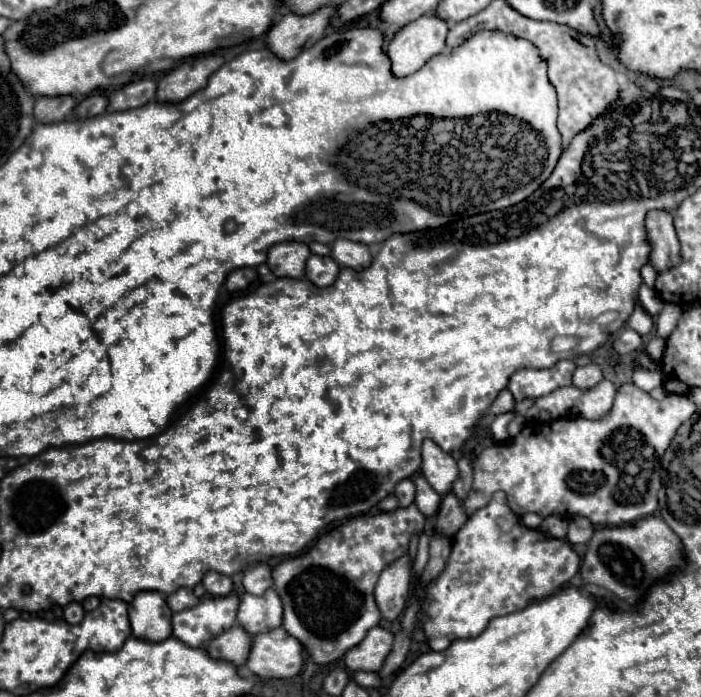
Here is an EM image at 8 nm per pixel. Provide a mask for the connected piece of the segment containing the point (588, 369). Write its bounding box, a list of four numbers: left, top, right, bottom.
[574,363,602,391]

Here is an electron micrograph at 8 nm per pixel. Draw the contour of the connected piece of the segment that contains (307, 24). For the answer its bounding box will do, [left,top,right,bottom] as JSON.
[268,5,336,59]

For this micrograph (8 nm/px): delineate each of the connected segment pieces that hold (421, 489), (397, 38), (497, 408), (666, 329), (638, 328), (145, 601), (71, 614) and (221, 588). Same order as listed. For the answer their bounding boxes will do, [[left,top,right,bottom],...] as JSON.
[[412,475,442,517],[386,13,448,77],[490,389,514,415],[656,303,682,337],[628,305,654,335],[128,591,172,641],[64,603,84,625],[202,573,232,595]]

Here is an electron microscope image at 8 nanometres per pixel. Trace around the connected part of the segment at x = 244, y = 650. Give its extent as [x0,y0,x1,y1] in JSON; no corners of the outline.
[206,625,252,667]

